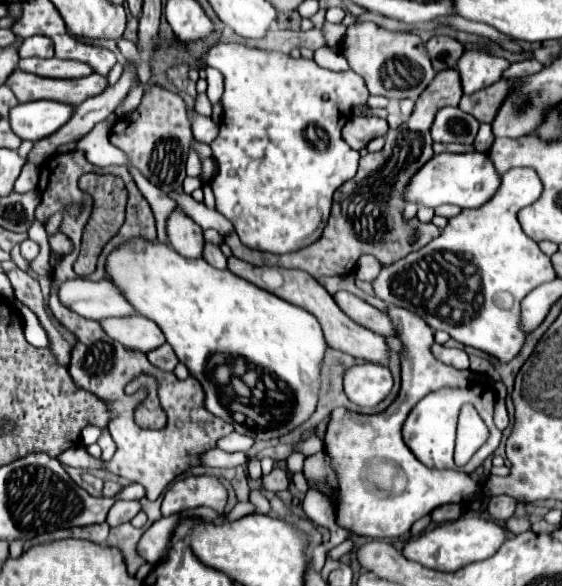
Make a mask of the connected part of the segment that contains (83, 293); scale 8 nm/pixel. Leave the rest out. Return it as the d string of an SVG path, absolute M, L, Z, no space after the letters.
M74 278L58 286L58 300L74 314L88 320L102 320L110 316L132 316L136 314L128 300L108 280L86 280Z

